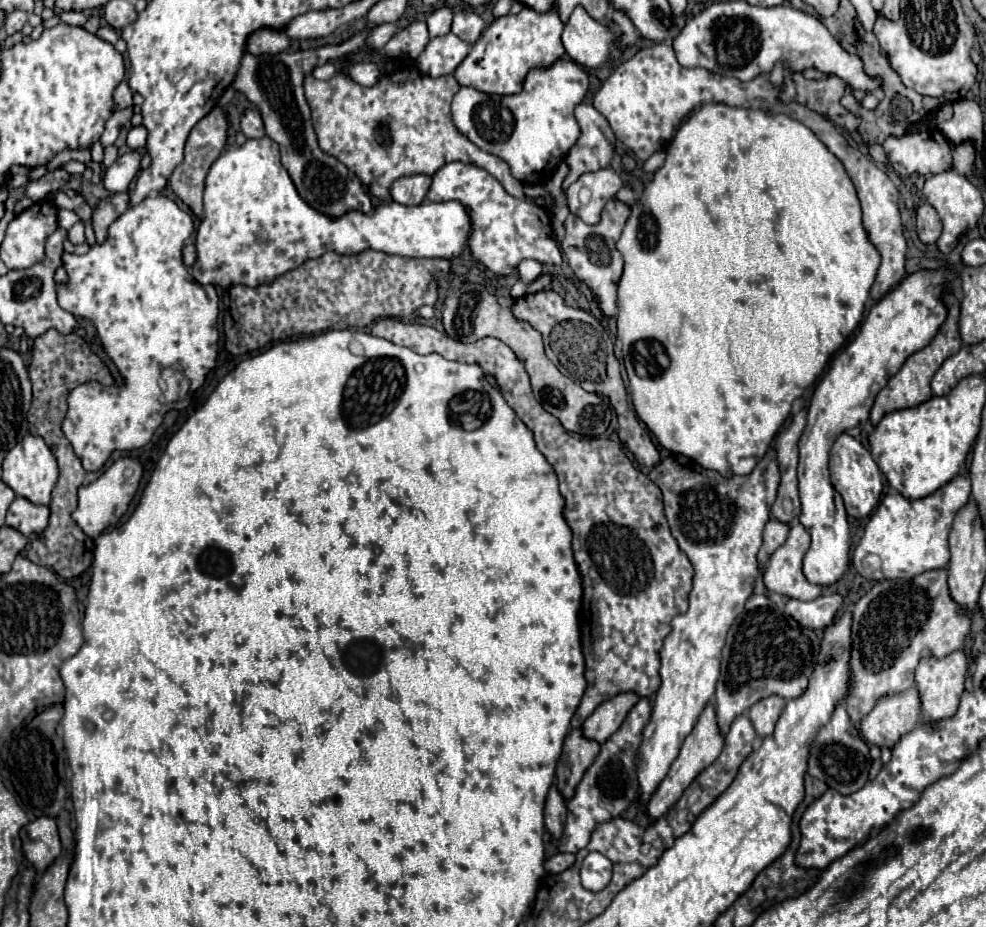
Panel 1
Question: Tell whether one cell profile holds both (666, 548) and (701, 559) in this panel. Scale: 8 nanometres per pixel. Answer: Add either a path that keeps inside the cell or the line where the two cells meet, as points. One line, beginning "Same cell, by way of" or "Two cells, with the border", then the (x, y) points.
Two cells, with the border (664, 509), (673, 538), (677, 540), (679, 548), (685, 552), (693, 565), (694, 574), (689, 597)

